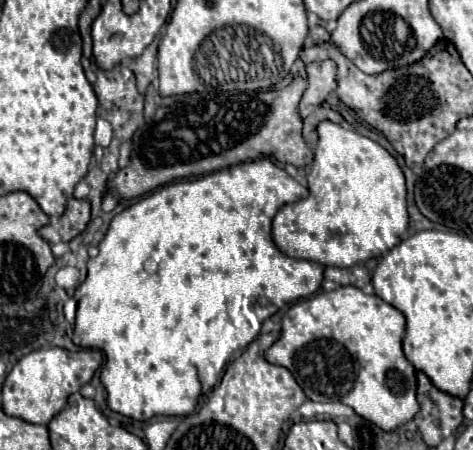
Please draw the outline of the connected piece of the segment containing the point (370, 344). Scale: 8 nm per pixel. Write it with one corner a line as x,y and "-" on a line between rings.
346,285
290,305
282,317
280,339
266,351
266,359
274,365
286,367
308,399
342,401
360,417
372,421
384,431
392,431
410,421
420,409
416,401
416,369
402,351
404,325
404,315
396,307
388,305
378,295
366,295
358,287

